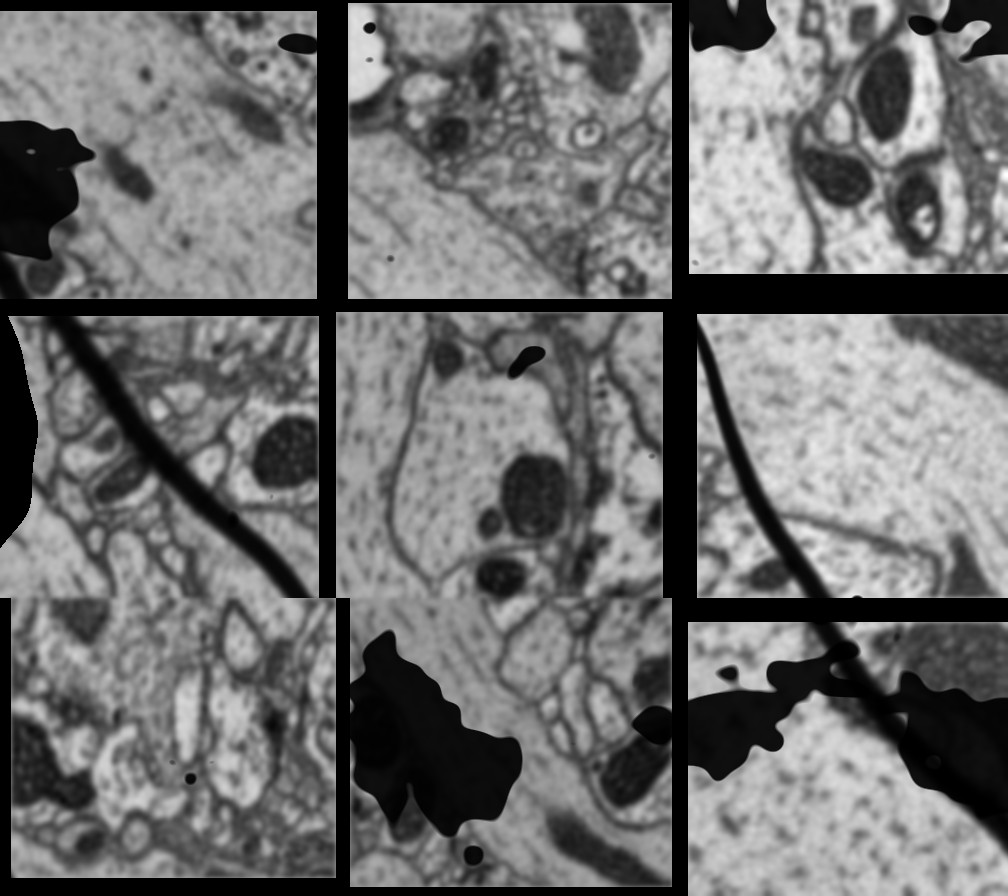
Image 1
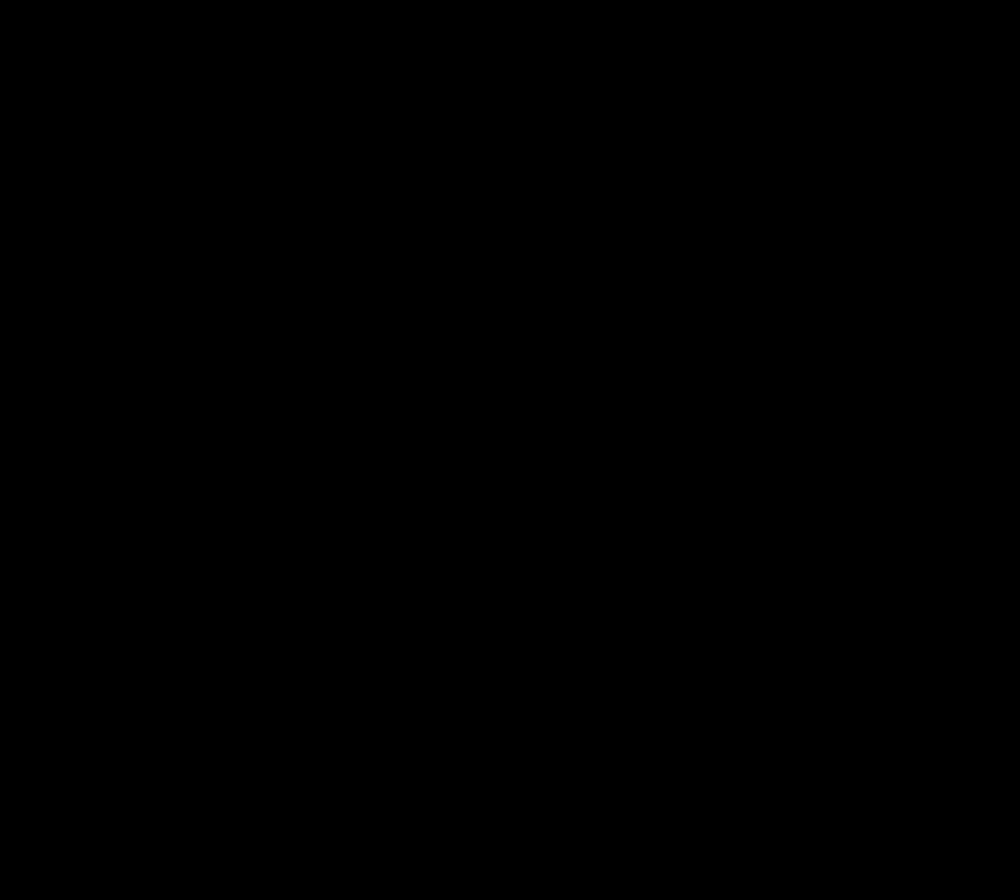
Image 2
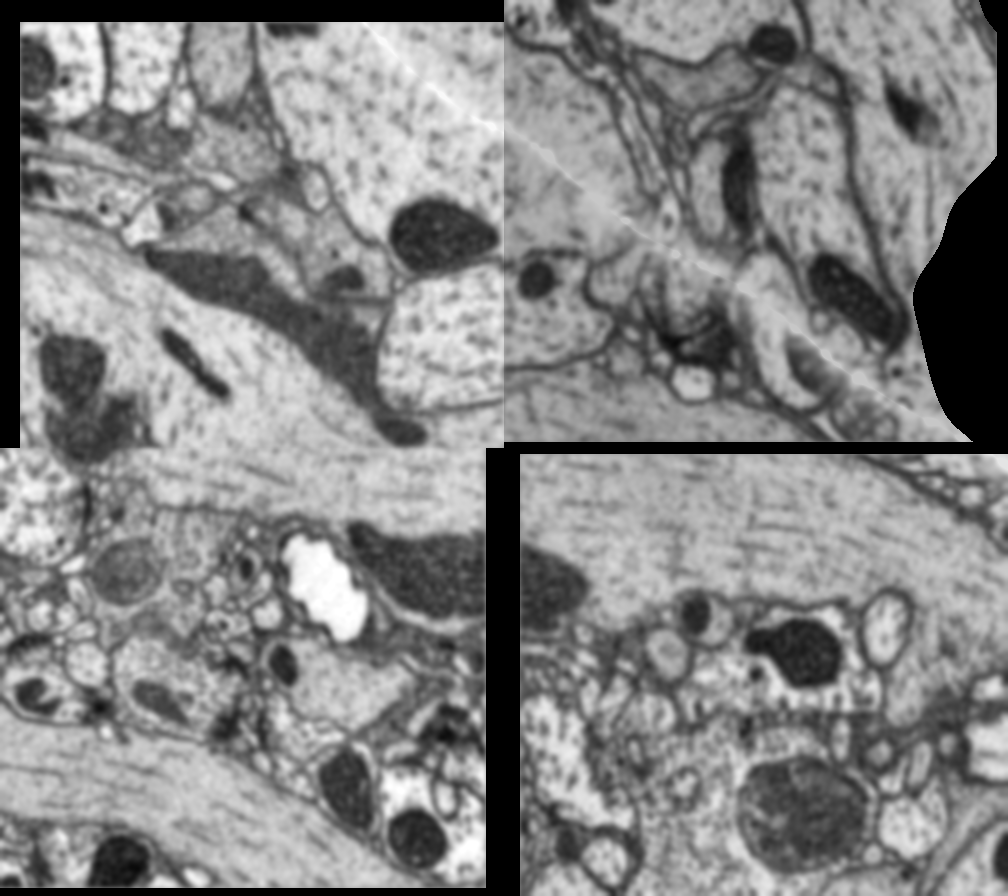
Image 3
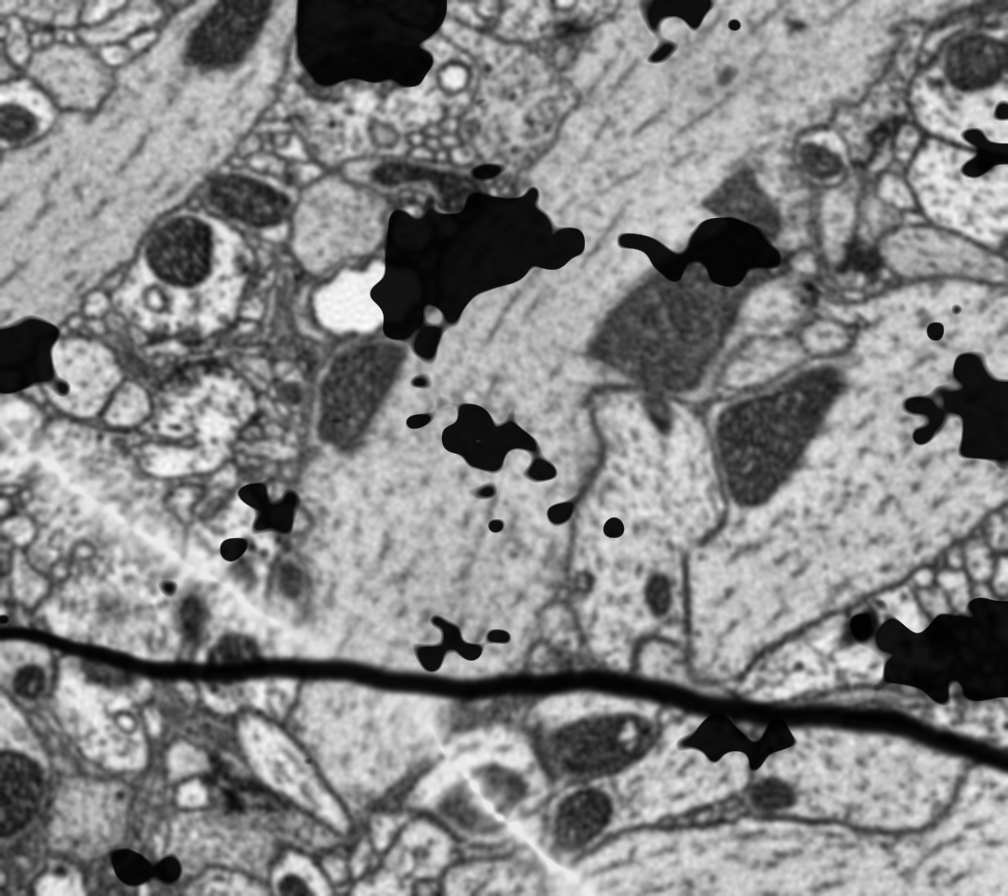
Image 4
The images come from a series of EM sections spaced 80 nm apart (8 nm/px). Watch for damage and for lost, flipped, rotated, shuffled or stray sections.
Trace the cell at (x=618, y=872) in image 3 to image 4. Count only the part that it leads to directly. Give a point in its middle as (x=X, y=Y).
(x=130, y=407)

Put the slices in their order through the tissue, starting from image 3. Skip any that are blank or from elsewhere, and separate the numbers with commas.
3, 1, 4

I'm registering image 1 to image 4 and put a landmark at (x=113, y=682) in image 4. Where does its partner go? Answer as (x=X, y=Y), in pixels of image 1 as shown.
(x=258, y=330)

